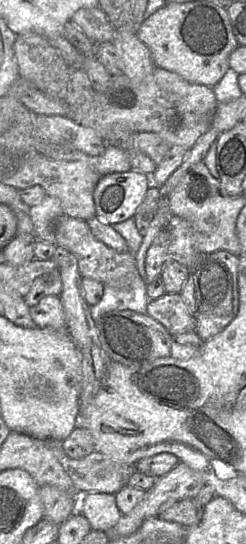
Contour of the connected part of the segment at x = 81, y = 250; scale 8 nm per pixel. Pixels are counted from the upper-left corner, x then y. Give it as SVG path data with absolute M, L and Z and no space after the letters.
M62 216L54 223L55 244L66 248L78 261L82 277L91 278L114 288L129 285L127 275L137 269L135 255L130 251L117 252L92 234L87 222L82 219Z

